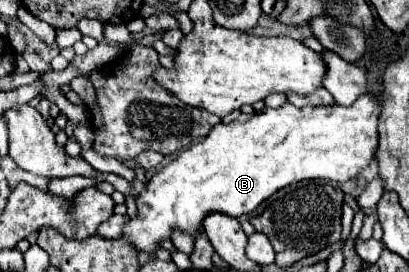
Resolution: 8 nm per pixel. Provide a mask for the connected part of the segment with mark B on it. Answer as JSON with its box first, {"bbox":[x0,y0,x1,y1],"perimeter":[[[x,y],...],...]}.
{"bbox":[123,95,379,253],"perimeter":[[[361,95],[349,107],[297,109],[285,103],[279,109],[265,107],[261,113],[239,115],[229,125],[219,123],[201,143],[181,151],[147,181],[145,191],[137,197],[137,217],[127,219],[123,237],[137,251],[155,253],[159,243],[169,239],[175,229],[197,237],[209,213],[247,215],[275,191],[303,179],[349,181],[375,155],[379,113],[377,99]]]}

